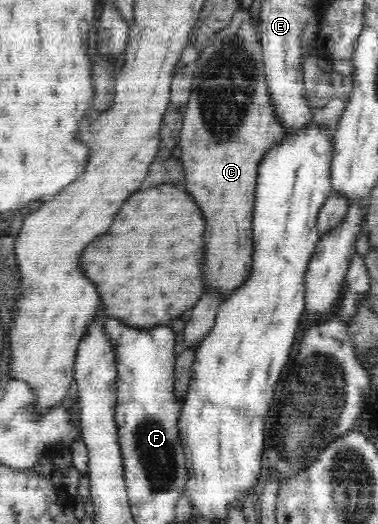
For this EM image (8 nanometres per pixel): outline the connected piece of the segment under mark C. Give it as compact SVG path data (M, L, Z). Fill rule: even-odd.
M256 21L232 24L210 38L210 45L196 60L192 96L186 104L180 138L186 190L206 220L204 282L208 288L218 288L224 299L240 289L252 272L258 164L287 134L269 95L260 40Z

